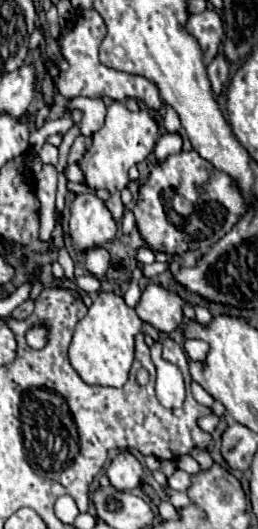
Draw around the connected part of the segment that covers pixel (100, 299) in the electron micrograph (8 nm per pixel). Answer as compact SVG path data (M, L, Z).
M98 292L92 306L88 308L88 314L76 324L74 338L68 350L70 362L78 376L86 384L112 388L124 386L134 360L134 338L140 328L142 320L130 306L126 306L122 296L116 296L114 292Z

